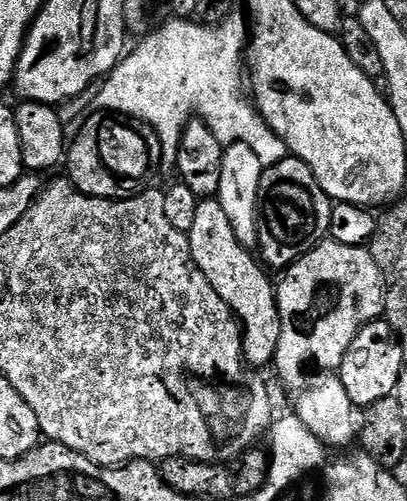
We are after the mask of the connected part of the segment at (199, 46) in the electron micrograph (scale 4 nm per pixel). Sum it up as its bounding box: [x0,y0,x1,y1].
[93,17,290,168]

